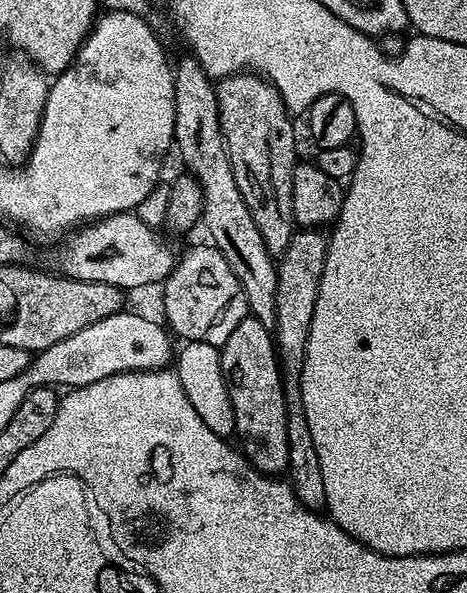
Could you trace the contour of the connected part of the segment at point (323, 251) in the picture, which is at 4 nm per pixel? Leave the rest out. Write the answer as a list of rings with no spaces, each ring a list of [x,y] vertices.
[[[315,228],[294,231],[290,244],[276,261],[278,293],[275,299],[275,347],[281,365],[287,406],[287,446],[289,466],[287,479],[293,492],[305,508],[321,510],[326,507],[323,490],[323,470],[319,466],[319,453],[311,438],[311,426],[307,426],[307,414],[301,397],[301,375],[307,354],[307,342],[311,338],[311,318],[315,314],[315,298],[319,298],[319,282],[323,278],[323,266],[327,262],[329,236]]]

